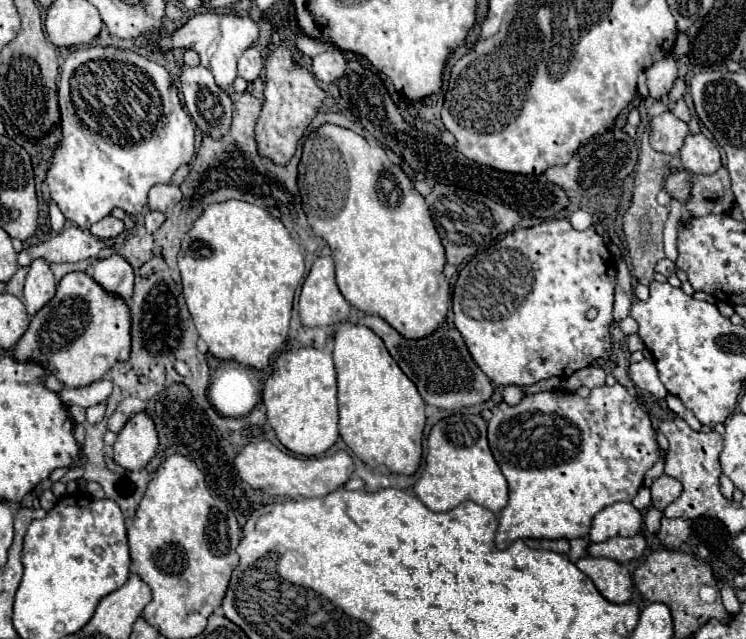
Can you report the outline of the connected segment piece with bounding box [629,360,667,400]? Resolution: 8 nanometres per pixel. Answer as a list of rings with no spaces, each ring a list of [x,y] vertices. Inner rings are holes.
[[[643,360],[643,362],[631,364],[629,366],[629,378],[635,382],[635,386],[639,386],[641,390],[651,392],[655,398],[663,400],[667,396],[667,390],[665,390],[665,386],[659,380],[655,362],[651,362],[651,360]]]

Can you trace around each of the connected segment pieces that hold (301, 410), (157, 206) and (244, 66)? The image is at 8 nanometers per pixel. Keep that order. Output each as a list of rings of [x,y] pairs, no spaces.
[[[315,348],[281,352],[275,372],[265,380],[263,404],[277,440],[301,456],[321,456],[339,438],[337,432],[337,378],[333,358]]]
[[[157,184],[149,190],[149,210],[165,212],[169,206],[175,206],[181,200],[181,190],[171,184]]]
[[[251,46],[239,58],[239,76],[245,78],[247,82],[253,82],[255,78],[259,78],[263,66],[265,66],[265,62],[263,62],[263,56],[261,56],[259,48]]]

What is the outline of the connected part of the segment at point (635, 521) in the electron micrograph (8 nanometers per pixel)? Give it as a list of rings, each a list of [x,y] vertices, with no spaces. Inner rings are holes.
[[[617,502],[595,514],[589,530],[589,540],[597,544],[613,536],[635,536],[639,534],[641,524],[643,518],[633,504]]]

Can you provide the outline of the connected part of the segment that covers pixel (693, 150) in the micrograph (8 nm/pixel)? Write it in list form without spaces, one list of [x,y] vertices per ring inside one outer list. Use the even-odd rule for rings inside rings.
[[[689,134],[681,148],[681,164],[693,174],[715,174],[721,168],[721,154],[716,142],[707,140],[703,134]]]

